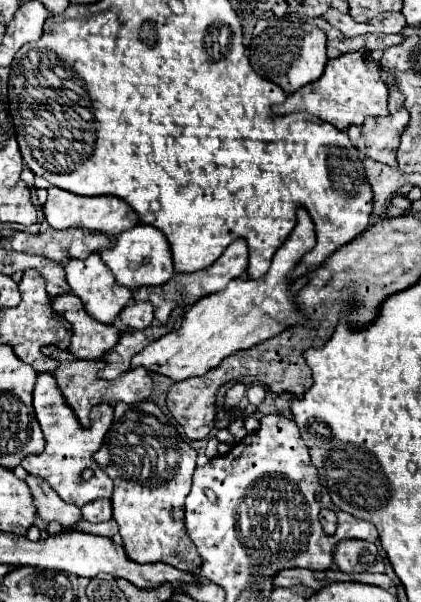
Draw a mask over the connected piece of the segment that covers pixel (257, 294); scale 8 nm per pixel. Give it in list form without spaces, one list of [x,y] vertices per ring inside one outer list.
[[[305,209],[297,211],[297,225],[291,231],[289,239],[275,251],[273,263],[265,277],[261,279],[235,279],[223,291],[207,295],[205,299],[191,305],[185,311],[183,325],[177,333],[167,333],[161,339],[153,341],[147,349],[137,353],[131,361],[131,369],[145,367],[147,371],[155,371],[173,379],[175,383],[185,381],[189,377],[201,377],[209,369],[219,367],[219,363],[237,353],[251,349],[265,339],[279,335],[283,329],[291,325],[301,325],[305,317],[299,317],[293,305],[293,297],[289,295],[289,271],[299,263],[299,259],[315,247],[315,227]]]

